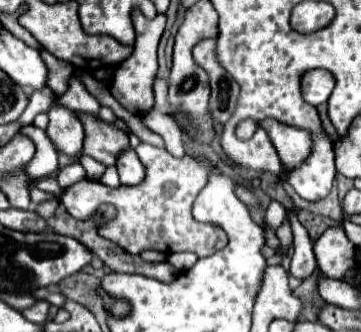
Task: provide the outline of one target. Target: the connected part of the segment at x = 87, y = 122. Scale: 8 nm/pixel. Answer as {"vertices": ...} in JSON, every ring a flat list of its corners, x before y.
{"vertices":[[81,114,81,122,85,126,85,154,105,166,115,166,119,154,129,150,127,134,95,116]]}

